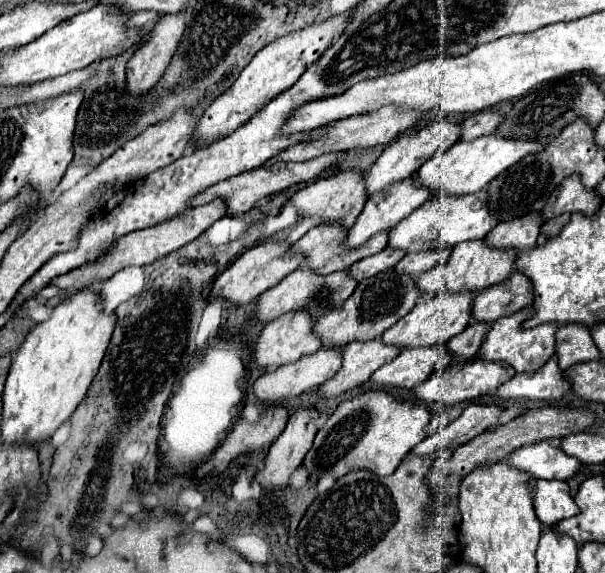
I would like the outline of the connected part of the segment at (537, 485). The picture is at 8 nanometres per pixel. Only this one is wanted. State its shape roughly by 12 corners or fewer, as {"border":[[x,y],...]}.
{"border":[[534,482],[534,510],[544,526],[578,514],[568,484]]}

